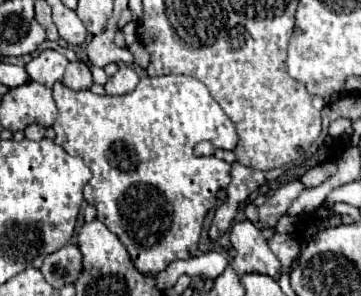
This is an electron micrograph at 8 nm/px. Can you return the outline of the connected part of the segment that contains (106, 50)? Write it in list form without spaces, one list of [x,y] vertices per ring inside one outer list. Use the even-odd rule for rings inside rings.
[[[114,21],[110,23],[110,27],[102,33],[102,35],[96,35],[90,43],[88,43],[88,47],[86,47],[86,55],[88,55],[88,61],[92,63],[92,65],[98,65],[98,67],[106,67],[108,63],[128,63],[130,61],[130,65],[132,65],[132,61],[134,61],[134,55],[124,47],[124,49],[120,49],[120,47],[116,47],[114,45],[114,39],[112,39],[112,33],[114,33]]]

